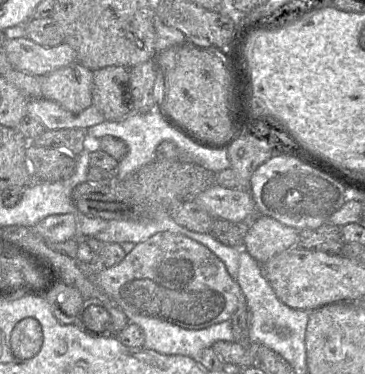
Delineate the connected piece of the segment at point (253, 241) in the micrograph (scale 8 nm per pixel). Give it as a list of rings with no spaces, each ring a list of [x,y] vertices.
[[[254,216],[246,230],[242,249],[260,265],[297,244],[299,230],[265,216]]]

